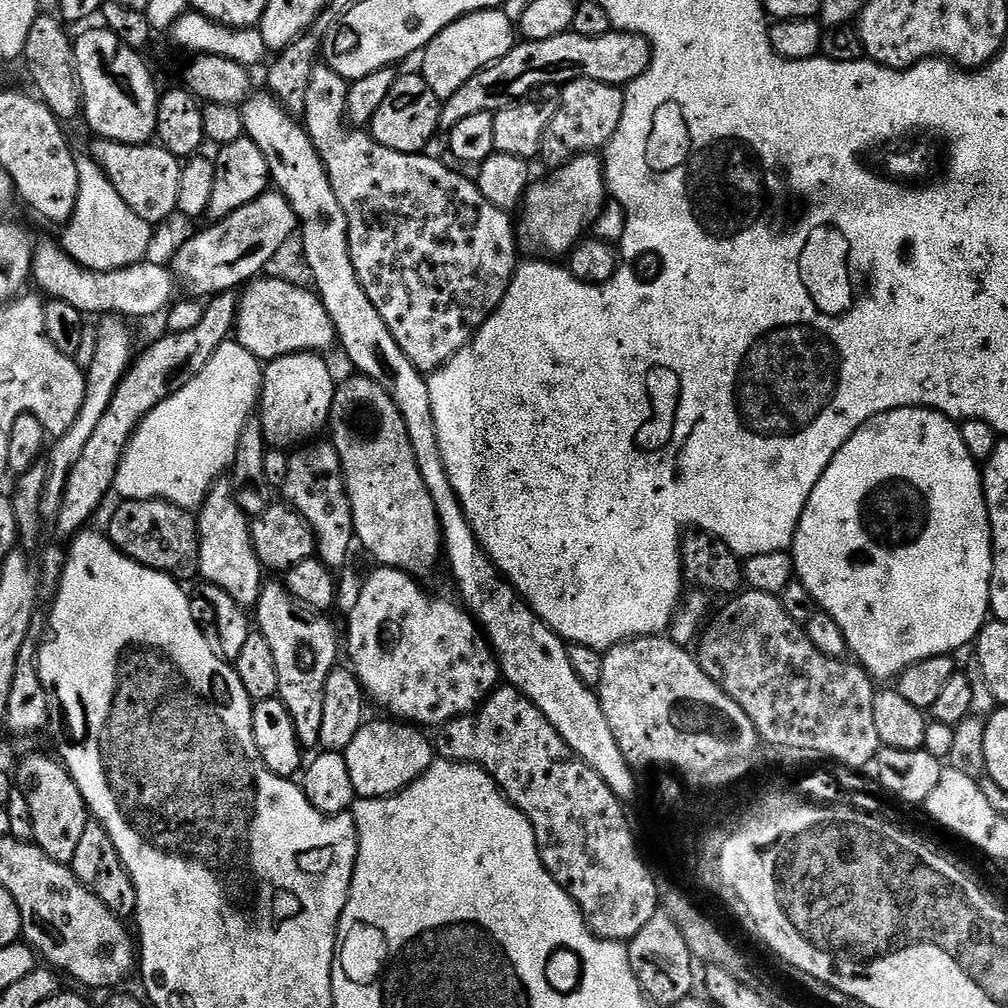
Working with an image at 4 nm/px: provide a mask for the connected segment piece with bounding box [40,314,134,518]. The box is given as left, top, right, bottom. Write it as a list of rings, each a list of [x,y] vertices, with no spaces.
[[[108,314],[96,328],[96,341],[92,344],[92,361],[86,364],[84,377],[84,401],[82,410],[78,410],[78,418],[74,418],[74,426],[66,430],[66,434],[55,437],[53,446],[46,456],[48,477],[42,494],[40,514],[44,518],[55,518],[62,506],[62,498],[66,490],[66,482],[70,478],[70,470],[74,470],[74,462],[82,458],[82,450],[86,450],[86,442],[94,434],[98,422],[102,422],[102,414],[106,414],[106,406],[114,398],[114,390],[122,382],[129,368],[132,367],[134,351],[132,352],[132,332],[128,329],[129,321],[116,314]]]

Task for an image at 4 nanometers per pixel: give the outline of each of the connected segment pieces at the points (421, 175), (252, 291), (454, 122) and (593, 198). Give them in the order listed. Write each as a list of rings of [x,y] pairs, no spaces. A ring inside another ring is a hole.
[[[317,66],[310,74],[310,86],[306,93],[306,110],[302,117],[302,127],[312,139],[312,145],[318,150],[320,161],[324,164],[324,172],[330,178],[330,186],[334,195],[338,197],[338,206],[342,206],[342,214],[346,214],[348,223],[348,245],[350,246],[350,262],[354,262],[354,274],[358,274],[358,282],[362,282],[362,290],[366,290],[366,298],[374,302],[374,310],[382,314],[382,322],[390,326],[394,334],[394,342],[402,346],[402,354],[414,362],[419,372],[431,374],[438,368],[444,367],[448,359],[458,354],[472,341],[476,331],[492,317],[492,312],[502,302],[506,290],[512,281],[512,275],[516,273],[518,259],[516,260],[516,240],[518,244],[518,232],[514,227],[507,211],[482,198],[482,190],[476,185],[475,179],[463,176],[452,168],[447,168],[440,160],[435,160],[429,154],[417,154],[415,152],[399,152],[390,150],[376,141],[371,134],[364,130],[357,130],[346,123],[344,107],[346,106],[346,94],[349,81],[327,66]]]
[[[257,278],[245,285],[238,296],[238,307],[236,309],[236,327],[234,338],[250,354],[254,354],[261,362],[277,360],[280,356],[289,356],[299,352],[314,352],[317,354],[327,353],[327,348],[331,344],[337,343],[334,322],[330,314],[326,314],[326,306],[321,302],[315,291],[299,288],[296,284],[291,284],[288,280],[264,280]]]
[[[613,30],[602,34],[602,38],[582,38],[577,32],[570,31],[562,33],[558,38],[546,38],[546,42],[524,40],[517,43],[510,54],[474,74],[470,82],[464,83],[449,100],[443,101],[440,126],[447,130],[458,126],[462,118],[470,118],[470,114],[495,114],[515,100],[527,96],[535,88],[541,88],[543,84],[563,86],[572,80],[593,80],[626,86],[641,76],[651,61],[652,48],[647,38],[639,36],[637,32]]]
[[[589,154],[586,156],[576,156],[573,160],[570,161],[569,164],[563,164],[560,168],[549,171],[547,175],[548,177],[546,177],[545,180],[540,180],[537,182],[537,184],[536,181],[529,183],[528,191],[525,192],[522,201],[522,211],[519,213],[519,215],[521,214],[520,220],[518,216],[518,232],[519,235],[522,237],[523,243],[525,240],[525,242],[528,243],[530,247],[537,248],[537,250],[540,251],[537,253],[543,254],[545,257],[548,258],[556,258],[552,256],[560,256],[560,258],[564,258],[567,257],[568,253],[571,252],[572,249],[575,248],[576,245],[580,243],[582,237],[585,235],[585,233],[587,233],[584,231],[586,231],[587,228],[589,231],[589,229],[591,229],[593,225],[595,225],[596,219],[598,218],[598,214],[604,209],[604,205],[606,203],[606,185],[604,182],[604,166],[601,157],[599,155]]]

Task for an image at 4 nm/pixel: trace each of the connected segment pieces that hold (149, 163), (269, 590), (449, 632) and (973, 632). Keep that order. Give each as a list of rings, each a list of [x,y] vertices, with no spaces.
[[[93,139],[90,154],[102,166],[104,173],[114,182],[114,190],[122,194],[122,202],[142,218],[142,222],[159,226],[178,212],[178,182],[181,161],[159,143],[119,144],[113,140]]]
[[[265,583],[254,609],[258,631],[270,642],[274,666],[278,666],[278,699],[286,706],[294,724],[294,734],[301,749],[320,748],[322,734],[322,694],[326,678],[337,667],[336,632],[327,615],[304,608],[283,583]]]
[[[383,566],[373,569],[348,612],[347,660],[371,703],[381,704],[389,717],[413,726],[449,724],[454,718],[475,713],[502,680],[500,665],[476,621],[455,599],[424,592],[423,583],[410,573]]]
[[[899,408],[870,418],[834,454],[830,466],[818,478],[818,486],[810,494],[802,510],[802,518],[796,527],[790,555],[795,579],[810,590],[815,607],[830,614],[838,630],[846,638],[848,651],[873,681],[888,682],[899,676],[906,666],[922,662],[926,658],[956,654],[959,648],[973,643],[980,635],[990,616],[990,578],[992,577],[992,531],[988,521],[988,503],[984,501],[984,478],[981,465],[966,450],[957,421],[936,412],[932,408]]]

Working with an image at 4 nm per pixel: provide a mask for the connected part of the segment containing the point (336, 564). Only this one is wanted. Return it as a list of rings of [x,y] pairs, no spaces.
[[[309,442],[289,455],[290,467],[282,489],[283,503],[293,508],[310,526],[316,539],[316,556],[328,568],[339,570],[354,548],[352,511],[344,485],[344,471],[336,448],[330,442]]]

